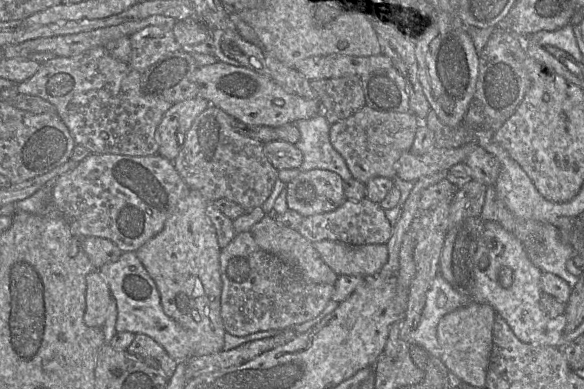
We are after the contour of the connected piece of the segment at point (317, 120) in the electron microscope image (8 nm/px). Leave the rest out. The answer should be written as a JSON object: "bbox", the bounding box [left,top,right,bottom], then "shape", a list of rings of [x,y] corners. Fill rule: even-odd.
{"bbox":[294,113,353,181],"shape":[[[323,113],[309,119],[297,120],[294,125],[300,131],[300,138],[295,143],[303,154],[300,171],[325,169],[337,173],[343,181],[353,178],[344,158],[330,142],[330,124]]]}

